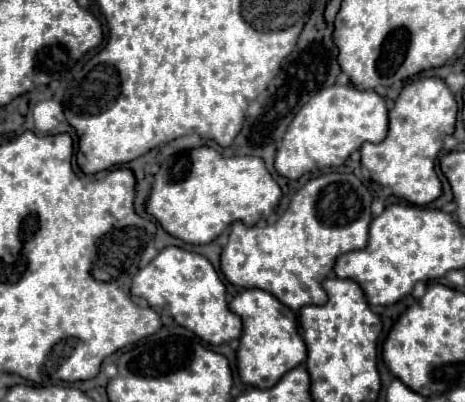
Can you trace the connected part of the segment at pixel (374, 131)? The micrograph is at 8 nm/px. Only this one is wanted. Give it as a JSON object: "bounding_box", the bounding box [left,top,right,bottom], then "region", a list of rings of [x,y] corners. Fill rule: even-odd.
{"bounding_box":[274,84,388,180],"region":[[[352,84],[330,86],[316,92],[290,122],[282,148],[276,152],[274,168],[280,176],[298,180],[314,168],[342,166],[364,142],[378,144],[388,134],[388,110],[384,98],[374,90],[356,90]]]}

